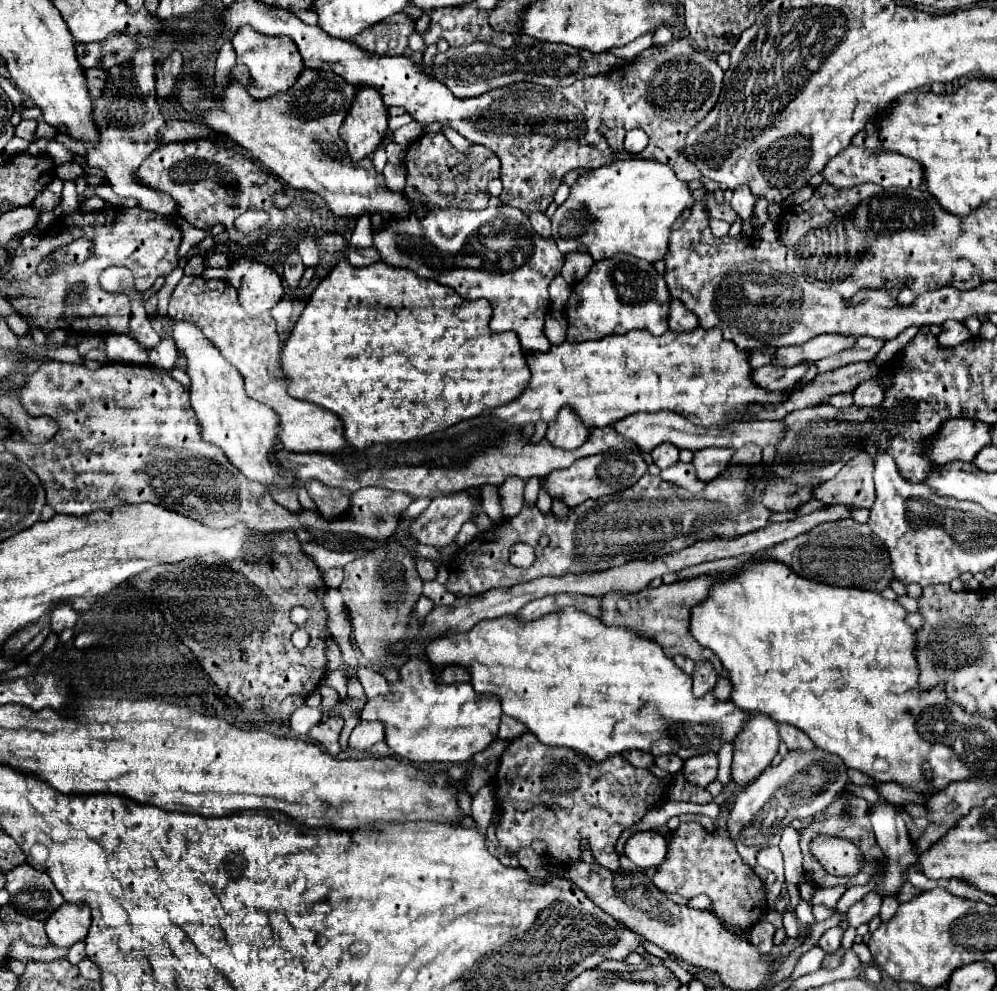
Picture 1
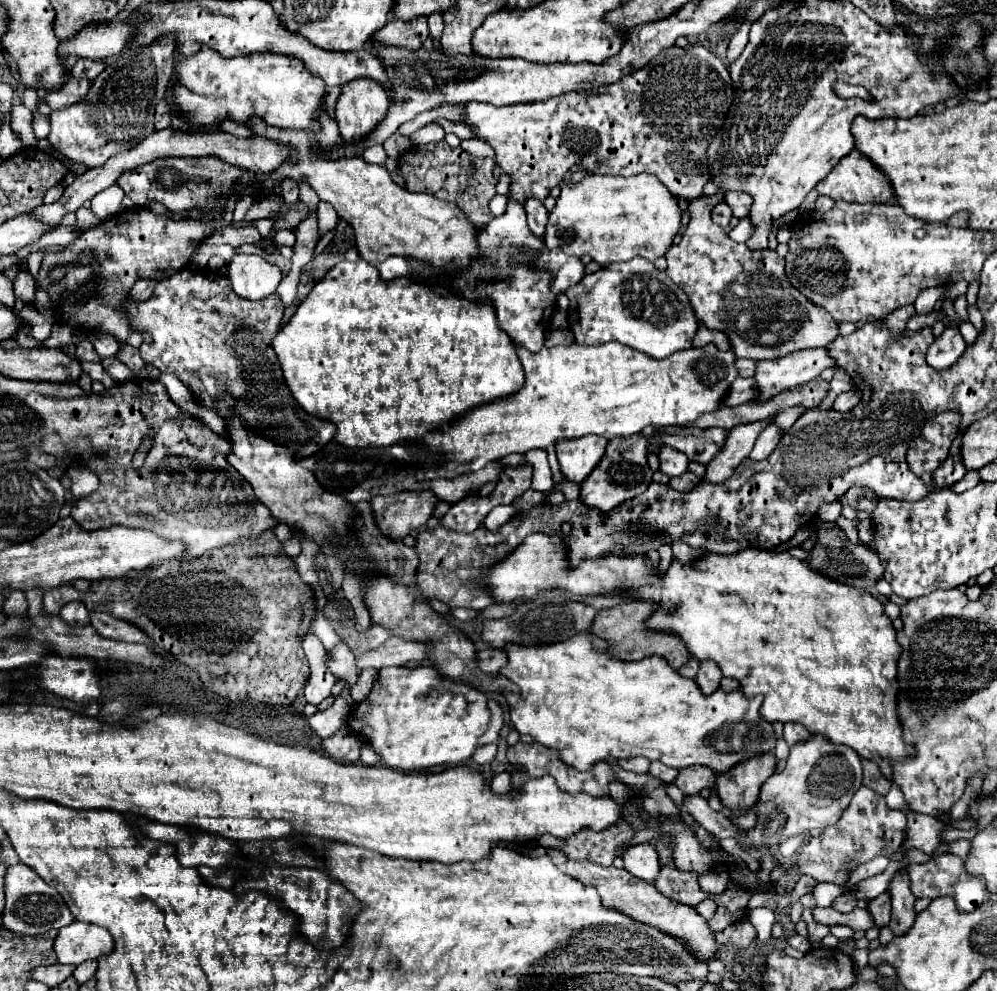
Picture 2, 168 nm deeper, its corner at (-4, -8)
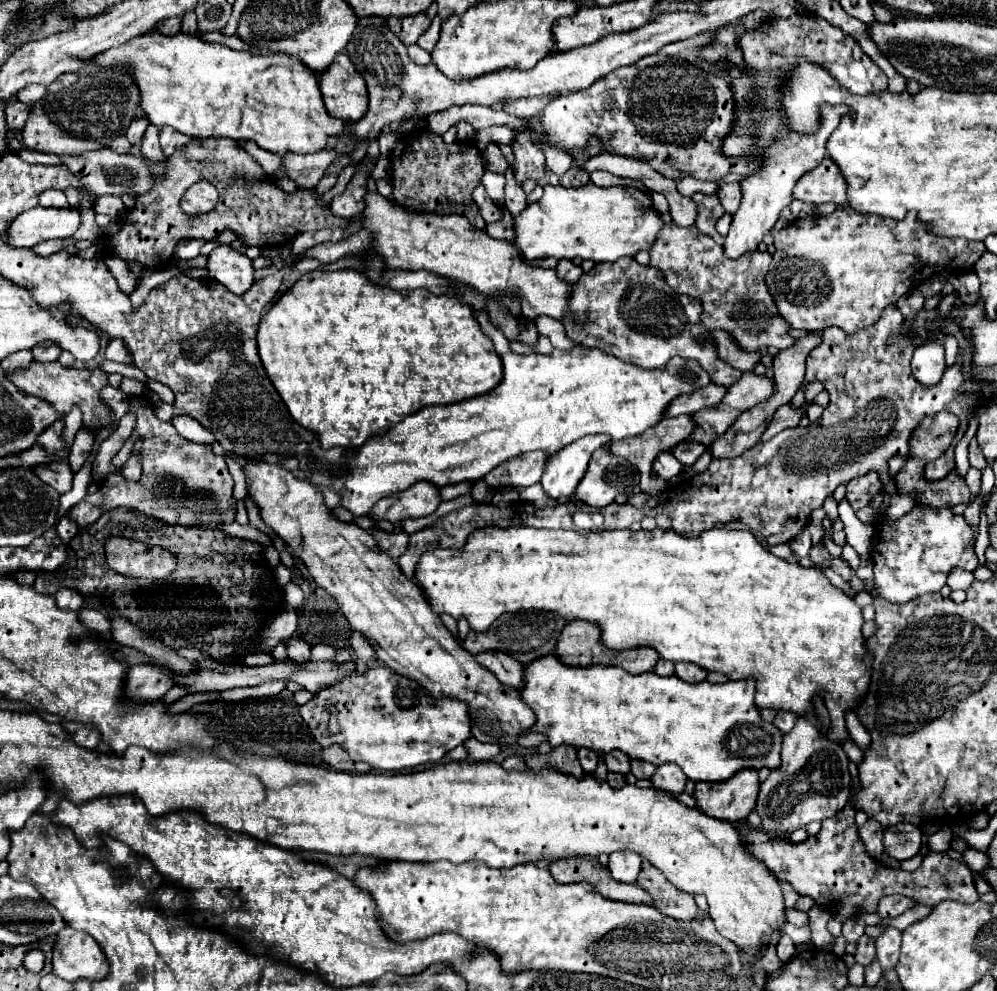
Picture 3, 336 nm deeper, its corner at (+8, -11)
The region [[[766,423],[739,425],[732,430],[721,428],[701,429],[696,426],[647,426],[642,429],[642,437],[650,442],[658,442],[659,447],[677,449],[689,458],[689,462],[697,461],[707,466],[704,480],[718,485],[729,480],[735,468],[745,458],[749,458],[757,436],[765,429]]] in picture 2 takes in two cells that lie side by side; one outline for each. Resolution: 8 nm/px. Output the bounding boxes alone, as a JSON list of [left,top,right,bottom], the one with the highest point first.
[[704,423,766,485],[642,426,728,465]]

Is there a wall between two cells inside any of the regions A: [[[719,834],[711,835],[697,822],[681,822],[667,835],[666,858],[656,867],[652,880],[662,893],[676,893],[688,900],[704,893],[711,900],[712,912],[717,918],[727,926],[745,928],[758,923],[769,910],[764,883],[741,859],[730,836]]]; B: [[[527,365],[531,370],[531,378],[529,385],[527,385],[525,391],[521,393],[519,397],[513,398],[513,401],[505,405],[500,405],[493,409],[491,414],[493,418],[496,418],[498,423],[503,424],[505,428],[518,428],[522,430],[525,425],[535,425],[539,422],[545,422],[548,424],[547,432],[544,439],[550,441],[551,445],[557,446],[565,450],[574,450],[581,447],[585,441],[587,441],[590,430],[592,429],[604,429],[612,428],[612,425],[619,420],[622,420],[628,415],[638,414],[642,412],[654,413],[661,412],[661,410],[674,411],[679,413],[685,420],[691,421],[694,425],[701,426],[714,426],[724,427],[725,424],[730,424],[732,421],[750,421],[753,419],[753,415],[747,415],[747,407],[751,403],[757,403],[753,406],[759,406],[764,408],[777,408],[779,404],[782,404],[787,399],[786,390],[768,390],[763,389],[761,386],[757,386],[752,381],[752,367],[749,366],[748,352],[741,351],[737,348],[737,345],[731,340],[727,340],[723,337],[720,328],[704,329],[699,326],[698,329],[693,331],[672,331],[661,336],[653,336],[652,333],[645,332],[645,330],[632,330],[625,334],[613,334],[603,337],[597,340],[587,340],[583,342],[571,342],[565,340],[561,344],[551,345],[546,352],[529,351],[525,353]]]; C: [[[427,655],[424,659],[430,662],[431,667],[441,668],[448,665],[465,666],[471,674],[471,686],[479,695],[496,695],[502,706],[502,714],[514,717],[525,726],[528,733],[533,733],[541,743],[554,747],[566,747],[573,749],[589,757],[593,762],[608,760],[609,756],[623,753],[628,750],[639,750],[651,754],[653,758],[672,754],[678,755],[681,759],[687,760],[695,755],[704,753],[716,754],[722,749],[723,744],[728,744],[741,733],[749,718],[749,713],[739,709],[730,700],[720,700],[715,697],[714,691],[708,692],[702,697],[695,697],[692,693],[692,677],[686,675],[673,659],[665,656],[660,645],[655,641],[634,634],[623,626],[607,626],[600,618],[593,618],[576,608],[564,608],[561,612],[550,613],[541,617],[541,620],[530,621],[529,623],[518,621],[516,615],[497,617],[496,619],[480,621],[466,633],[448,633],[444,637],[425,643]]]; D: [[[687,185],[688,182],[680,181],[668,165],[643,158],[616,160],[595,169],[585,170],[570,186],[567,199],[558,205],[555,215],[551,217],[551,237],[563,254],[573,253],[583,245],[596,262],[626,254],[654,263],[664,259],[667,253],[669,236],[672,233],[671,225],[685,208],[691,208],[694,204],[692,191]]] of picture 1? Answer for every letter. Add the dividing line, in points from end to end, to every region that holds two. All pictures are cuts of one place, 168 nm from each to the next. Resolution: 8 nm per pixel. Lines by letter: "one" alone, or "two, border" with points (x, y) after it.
A: one
B: two, border (548, 424), (555, 420), (558, 411), (562, 407), (567, 406), (589, 430)
C: one
D: one

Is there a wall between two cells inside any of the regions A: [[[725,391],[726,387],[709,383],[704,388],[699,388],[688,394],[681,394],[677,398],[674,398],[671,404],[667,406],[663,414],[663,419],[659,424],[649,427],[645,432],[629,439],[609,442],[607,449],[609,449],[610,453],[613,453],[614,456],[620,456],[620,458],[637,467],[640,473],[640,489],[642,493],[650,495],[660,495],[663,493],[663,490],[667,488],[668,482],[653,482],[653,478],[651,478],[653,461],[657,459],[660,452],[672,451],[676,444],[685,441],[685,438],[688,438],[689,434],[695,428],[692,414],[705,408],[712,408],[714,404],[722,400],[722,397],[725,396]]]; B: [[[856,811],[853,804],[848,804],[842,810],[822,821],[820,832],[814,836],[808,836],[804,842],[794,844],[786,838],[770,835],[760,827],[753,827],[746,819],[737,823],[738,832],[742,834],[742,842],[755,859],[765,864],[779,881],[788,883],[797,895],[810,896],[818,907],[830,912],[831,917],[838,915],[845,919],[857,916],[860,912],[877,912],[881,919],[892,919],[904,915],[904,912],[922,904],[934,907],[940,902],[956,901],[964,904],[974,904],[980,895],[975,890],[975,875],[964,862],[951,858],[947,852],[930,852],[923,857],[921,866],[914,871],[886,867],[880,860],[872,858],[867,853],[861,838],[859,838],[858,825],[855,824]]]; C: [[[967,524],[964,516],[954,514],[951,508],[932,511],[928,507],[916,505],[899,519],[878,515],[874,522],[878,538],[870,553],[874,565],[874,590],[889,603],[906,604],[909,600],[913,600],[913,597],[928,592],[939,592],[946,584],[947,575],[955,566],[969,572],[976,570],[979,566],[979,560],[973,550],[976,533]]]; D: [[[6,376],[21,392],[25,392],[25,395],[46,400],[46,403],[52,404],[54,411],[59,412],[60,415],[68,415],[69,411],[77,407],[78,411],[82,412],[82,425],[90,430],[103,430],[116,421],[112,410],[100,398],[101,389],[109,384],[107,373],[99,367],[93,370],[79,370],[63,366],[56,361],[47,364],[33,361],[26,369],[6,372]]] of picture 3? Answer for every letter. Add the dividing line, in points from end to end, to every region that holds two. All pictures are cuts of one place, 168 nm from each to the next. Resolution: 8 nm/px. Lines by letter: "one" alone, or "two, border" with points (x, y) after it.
A: two, border (691, 415), (682, 414), (663, 419)
B: two, border (918, 903), (912, 897), (902, 893), (891, 893), (885, 895), (878, 902), (877, 911)
C: one
D: one

